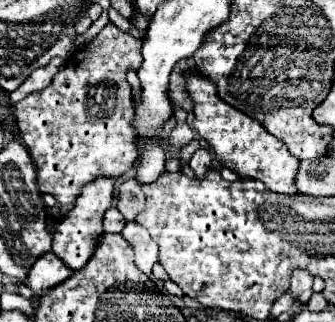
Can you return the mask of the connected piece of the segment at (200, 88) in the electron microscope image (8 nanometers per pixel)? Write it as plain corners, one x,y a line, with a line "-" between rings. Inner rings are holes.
188,74
186,80
190,96
194,98
194,130
214,150
216,160
236,172
240,178
254,178
264,182
268,190
278,194
298,194
294,180
296,170
300,168
300,160
288,152
284,142
266,132
260,122
216,98
216,88
208,78
202,78
200,74

